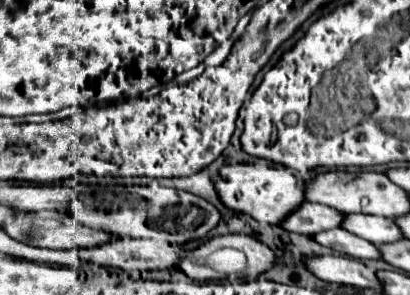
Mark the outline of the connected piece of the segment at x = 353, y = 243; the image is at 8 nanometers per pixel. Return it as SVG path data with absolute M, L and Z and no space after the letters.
M333 229L333 231L323 231L323 233L317 233L315 239L341 253L341 255L347 255L347 257L353 257L353 259L381 259L381 251L377 245L373 245L371 241L367 239L361 239L345 229Z

